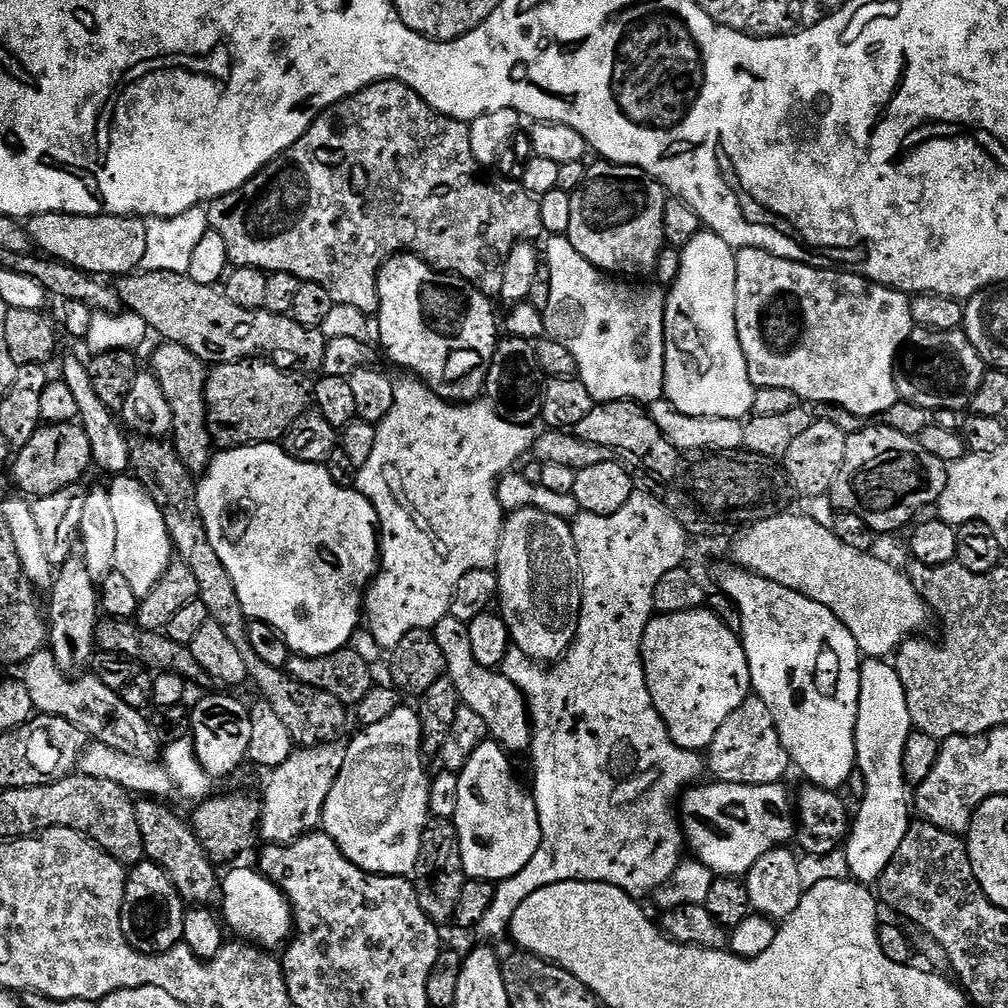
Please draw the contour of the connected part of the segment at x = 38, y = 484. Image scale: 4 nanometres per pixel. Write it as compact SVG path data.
M78 422L71 424L47 424L37 428L36 433L26 442L26 446L19 449L16 465L12 468L12 476L21 488L23 495L28 498L39 498L58 494L58 490L66 490L71 484L83 481L84 471L93 467L90 438L86 438L86 430Z

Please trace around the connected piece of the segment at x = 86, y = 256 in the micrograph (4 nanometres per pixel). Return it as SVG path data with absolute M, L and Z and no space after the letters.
M65 212L38 214L27 221L28 237L45 257L97 278L123 278L141 267L148 224L135 216L75 216Z

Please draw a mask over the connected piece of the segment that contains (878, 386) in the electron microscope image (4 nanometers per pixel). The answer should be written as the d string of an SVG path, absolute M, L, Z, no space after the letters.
M741 248L736 252L736 329L742 354L746 358L748 373L757 388L790 390L795 394L797 401L807 402L812 406L833 404L861 418L883 417L884 413L889 412L898 403L896 361L904 345L912 337L914 325L911 299L896 288L875 284L873 280L867 280L865 276L855 276L852 272L837 272L831 268L811 268L808 264L798 264L793 260L778 258L757 248Z

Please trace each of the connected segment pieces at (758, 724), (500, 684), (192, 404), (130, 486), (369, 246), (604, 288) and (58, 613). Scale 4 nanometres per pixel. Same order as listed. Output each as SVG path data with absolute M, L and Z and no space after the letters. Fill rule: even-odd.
M755 694L749 695L742 706L738 706L738 710L734 710L734 714L722 722L718 734L714 734L714 742L706 749L706 768L722 784L778 784L785 779L783 776L790 769L788 752L782 746L782 738L766 702L762 702Z
M443 616L436 623L434 635L448 663L447 679L454 682L454 690L458 690L461 705L474 710L474 714L486 722L488 736L505 752L527 753L532 746L532 718L528 714L528 702L518 688L499 671L483 668L474 662L474 653L470 650L470 630L467 624L458 622L458 618Z
M167 342L152 356L150 371L162 386L162 394L166 394L166 402L172 411L171 435L176 436L174 447L182 466L193 474L203 474L214 455L212 436L208 433L208 412L204 402L204 387L208 381L209 369L204 361L199 360L190 350L177 344Z
M117 475L107 489L110 506L114 510L114 523L118 533L115 571L126 578L126 586L138 597L146 597L150 590L164 577L164 572L174 560L172 539L166 530L162 510L150 498L150 494L131 475Z
M379 80L369 88L339 100L331 108L325 108L319 118L314 121L290 146L279 156L270 161L254 178L250 178L238 190L207 205L208 226L211 231L222 234L222 242L226 242L228 263L232 268L258 268L265 274L285 272L294 274L302 282L320 284L326 294L330 294L333 304L354 306L369 314L375 313L380 306L376 293L376 277L386 261L401 254L411 254L419 260L425 260L431 268L441 274L459 276L466 283L480 289L489 298L499 297L504 277L504 263L515 244L536 242L539 236L545 235L540 217L540 202L537 197L529 195L523 183L516 180L483 180L481 169L474 158L474 150L470 150L470 134L468 124L463 120L452 120L449 116L441 116L427 104L412 88L407 88L398 80Z
M567 235L548 236L546 242L550 302L542 315L547 339L558 341L574 354L578 379L590 390L593 401L626 400L648 406L661 399L665 289L631 288L631 283L601 272L574 250Z
M73 558L59 565L52 581L50 595L50 604L46 606L47 647L54 662L58 662L58 670L72 678L83 673L93 663L94 653L97 651L96 626L102 619L98 584L90 578L90 570L83 558Z

